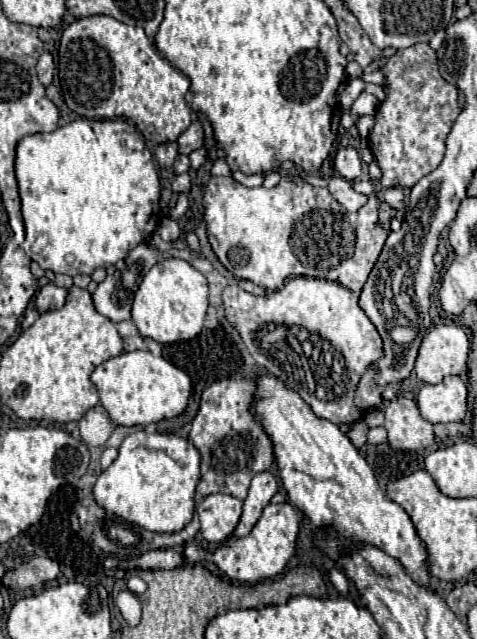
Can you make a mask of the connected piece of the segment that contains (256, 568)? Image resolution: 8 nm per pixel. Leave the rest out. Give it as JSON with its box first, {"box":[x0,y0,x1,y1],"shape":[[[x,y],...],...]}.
{"box":[214,504,298,582],"shape":[[[268,504],[260,516],[260,520],[256,522],[256,526],[252,528],[252,532],[240,540],[234,540],[226,546],[220,546],[214,554],[214,562],[216,566],[230,578],[236,582],[260,582],[266,578],[272,578],[276,574],[280,574],[286,566],[286,562],[290,560],[290,556],[296,550],[296,538],[298,538],[298,514],[296,510],[288,504]]]}

